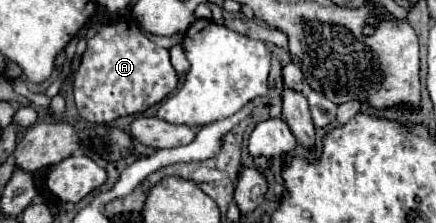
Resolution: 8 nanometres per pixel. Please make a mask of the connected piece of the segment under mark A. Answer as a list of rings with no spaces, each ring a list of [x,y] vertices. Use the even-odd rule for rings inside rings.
[[[131,19],[105,22],[88,40],[80,68],[74,74],[74,102],[80,118],[92,124],[108,124],[120,116],[140,114],[162,102],[178,84],[170,54],[158,48]]]

